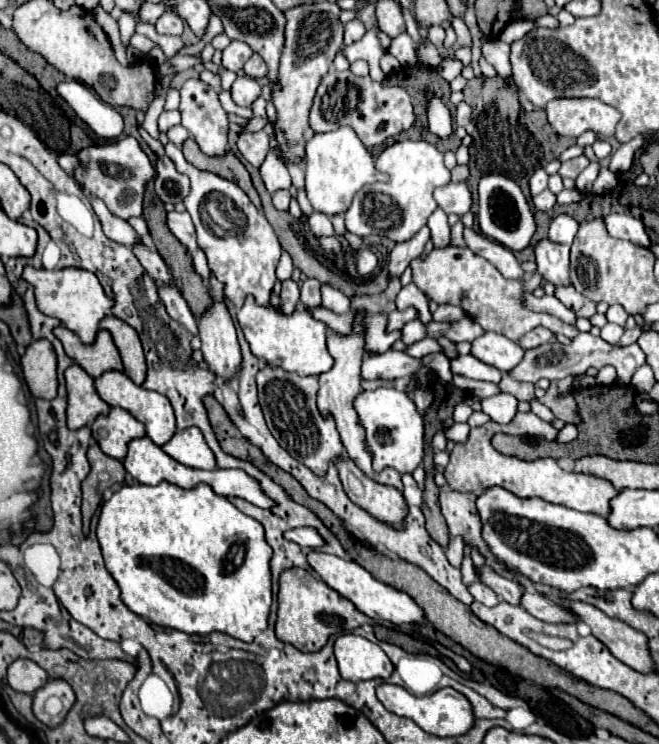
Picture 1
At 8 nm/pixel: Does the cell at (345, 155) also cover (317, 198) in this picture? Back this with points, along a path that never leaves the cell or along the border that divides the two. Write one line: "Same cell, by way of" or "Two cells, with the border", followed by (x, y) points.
Same cell, by way of (337, 179)

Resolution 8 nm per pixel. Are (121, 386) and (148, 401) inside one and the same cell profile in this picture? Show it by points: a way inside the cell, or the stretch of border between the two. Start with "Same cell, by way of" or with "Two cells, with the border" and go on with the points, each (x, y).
Same cell, by way of (137, 390)

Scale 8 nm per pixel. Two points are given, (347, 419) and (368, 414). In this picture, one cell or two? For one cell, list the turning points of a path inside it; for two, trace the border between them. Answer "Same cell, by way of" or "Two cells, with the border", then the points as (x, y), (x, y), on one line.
Two cells, with the border (362, 390), (355, 398), (353, 406), (359, 415), (361, 424), (366, 430), (366, 445), (371, 454), (373, 454), (372, 469), (374, 469)

